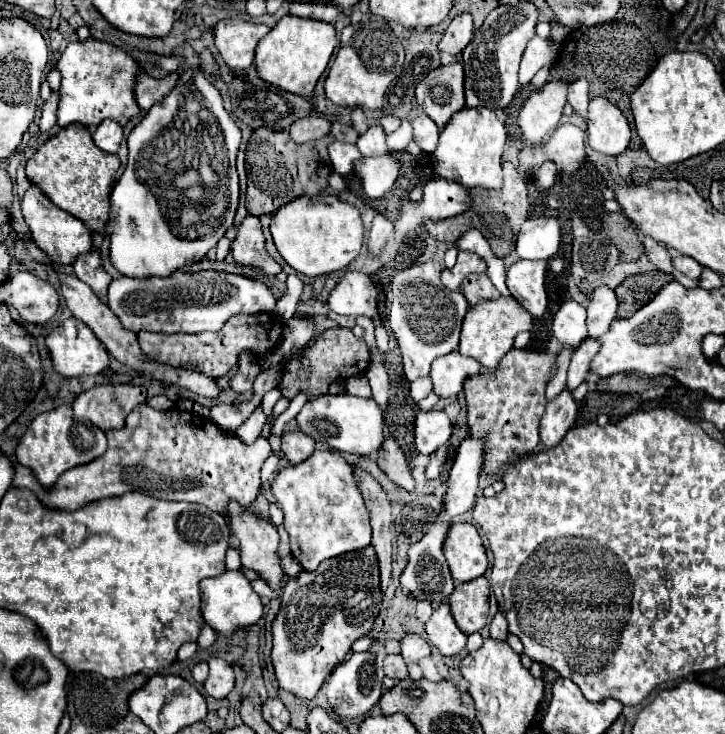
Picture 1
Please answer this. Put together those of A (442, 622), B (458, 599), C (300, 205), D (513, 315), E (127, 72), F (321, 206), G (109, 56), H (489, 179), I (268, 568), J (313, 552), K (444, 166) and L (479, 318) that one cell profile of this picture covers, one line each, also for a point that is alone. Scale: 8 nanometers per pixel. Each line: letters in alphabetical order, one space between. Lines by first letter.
A
B
C F
D L
E G
H K
I
J

